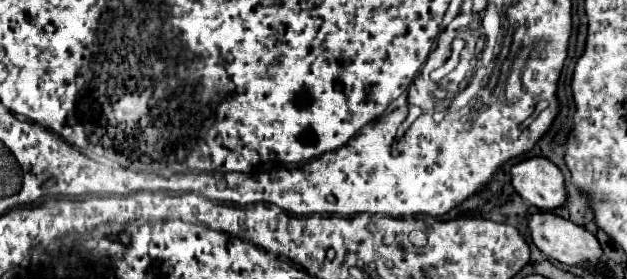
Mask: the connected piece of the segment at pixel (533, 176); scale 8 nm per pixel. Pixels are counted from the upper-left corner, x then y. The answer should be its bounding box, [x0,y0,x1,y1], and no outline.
[511,157,565,209]

